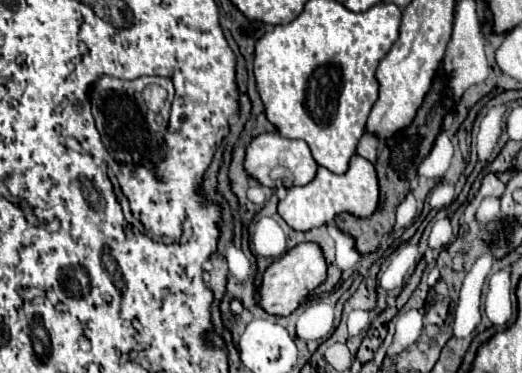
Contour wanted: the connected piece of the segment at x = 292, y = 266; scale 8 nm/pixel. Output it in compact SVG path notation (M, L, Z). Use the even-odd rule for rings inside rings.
M312 242L298 244L266 268L262 276L262 286L258 290L258 306L268 314L290 316L300 306L300 302L324 280L326 280L326 262L320 246Z

